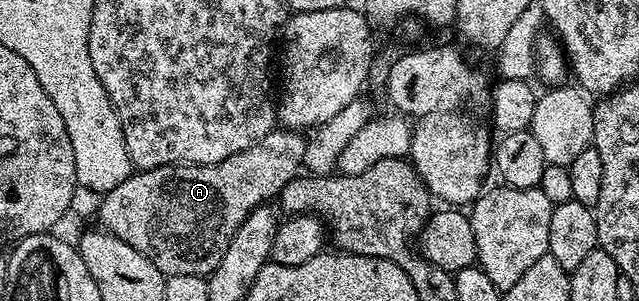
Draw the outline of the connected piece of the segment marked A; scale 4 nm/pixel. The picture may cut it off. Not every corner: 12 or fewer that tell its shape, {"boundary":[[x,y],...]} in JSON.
{"boundary":[[270,130],[217,164],[133,172],[98,225],[164,276],[206,276],[304,169]]}

